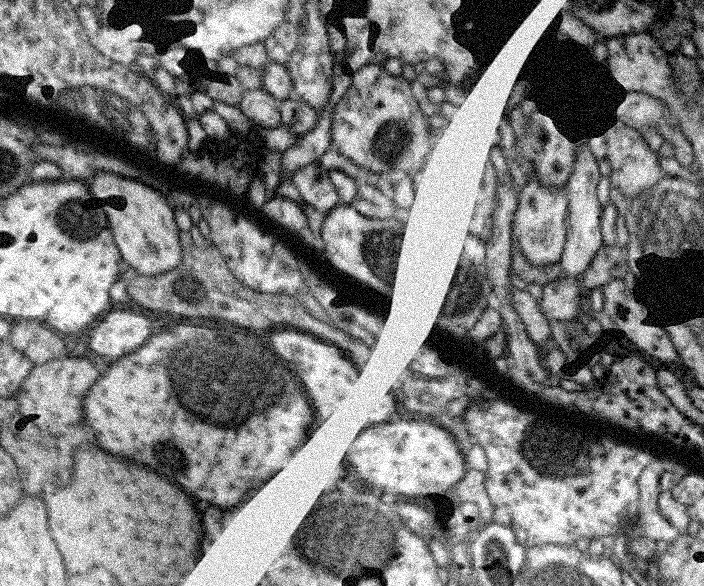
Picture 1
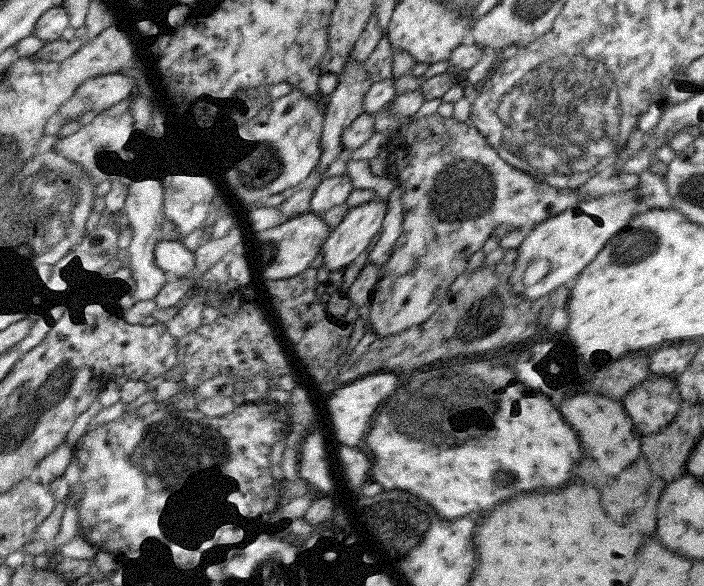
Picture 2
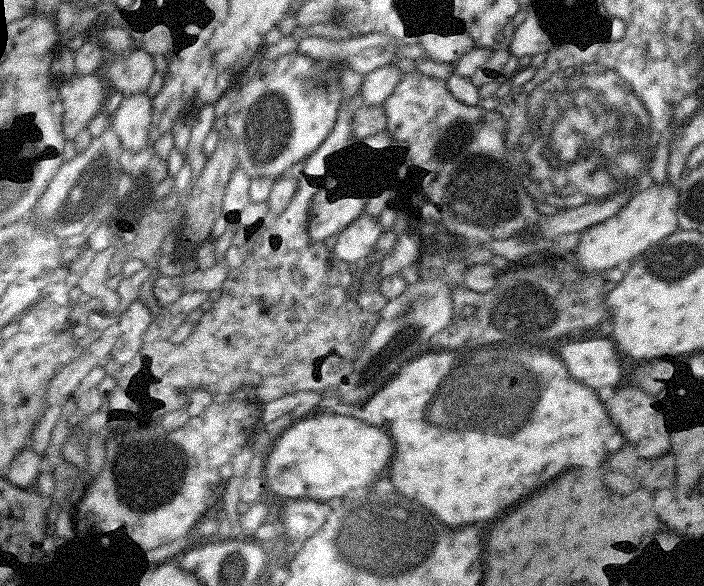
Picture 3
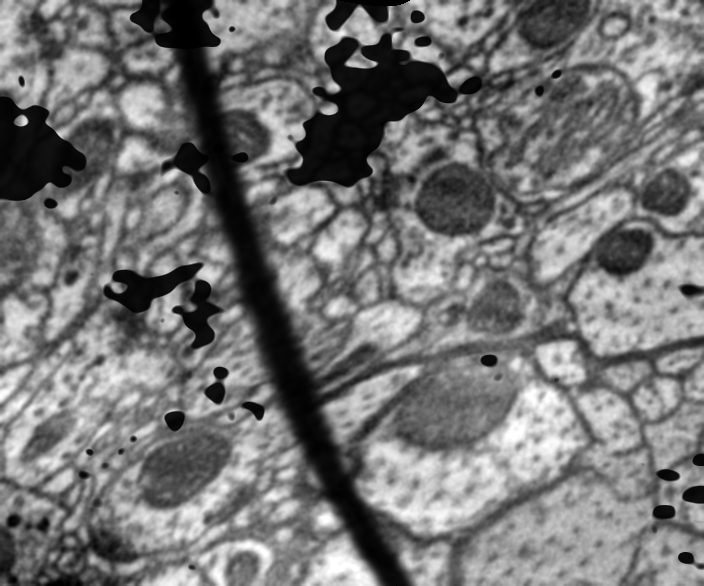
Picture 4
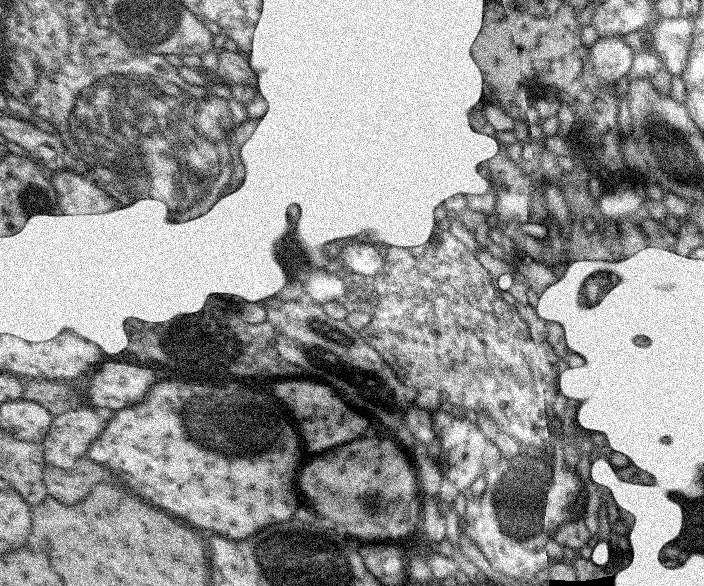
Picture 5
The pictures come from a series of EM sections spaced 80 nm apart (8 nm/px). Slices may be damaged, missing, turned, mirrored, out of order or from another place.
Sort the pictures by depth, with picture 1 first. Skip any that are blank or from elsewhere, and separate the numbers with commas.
1, 2, 4, 3, 5

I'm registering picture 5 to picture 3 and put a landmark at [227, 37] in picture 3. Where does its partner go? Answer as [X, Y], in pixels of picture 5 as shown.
[502, 61]

